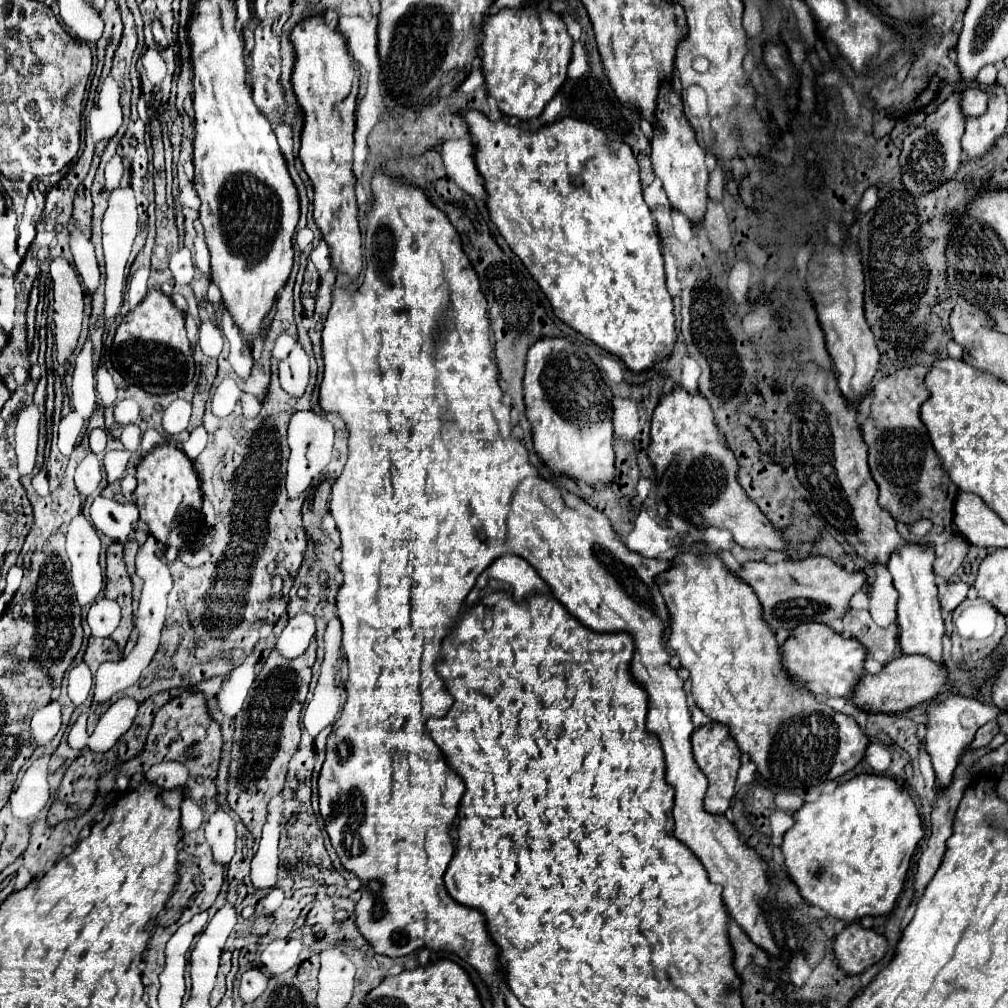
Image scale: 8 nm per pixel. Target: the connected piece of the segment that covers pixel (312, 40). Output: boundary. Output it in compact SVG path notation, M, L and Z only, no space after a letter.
M314 16L314 18L308 18L304 20L302 24L298 24L294 30L292 30L292 44L294 44L294 50L296 50L296 64L294 64L294 74L292 74L292 86L294 86L294 92L296 92L296 100L298 104L302 106L304 110L304 128L302 128L302 148L300 148L300 160L304 164L304 170L308 174L308 178L312 180L314 184L314 222L318 226L318 230L322 232L322 238L324 242L328 244L330 248L330 260L334 264L334 268L346 276L350 276L352 282L358 280L358 274L362 270L362 234L360 234L360 226L358 226L358 204L356 204L356 196L354 196L354 174L352 174L352 148L354 148L354 110L356 110L356 96L358 96L358 78L360 78L360 70L358 70L358 62L350 56L348 48L346 48L346 40L344 36L340 34L340 30L334 30L330 28L322 16Z

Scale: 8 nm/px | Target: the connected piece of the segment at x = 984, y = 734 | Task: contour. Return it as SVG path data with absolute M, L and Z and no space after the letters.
M992 720L992 722L988 722L986 726L982 726L978 732L976 732L976 738L974 738L974 742L972 742L972 750L978 750L978 748L984 748L984 746L988 746L990 742L992 742L992 738L996 736L1000 732L1000 728L998 728L998 722L996 720Z

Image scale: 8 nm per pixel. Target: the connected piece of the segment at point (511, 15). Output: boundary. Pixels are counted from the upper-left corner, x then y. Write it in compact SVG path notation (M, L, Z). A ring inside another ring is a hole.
M526 6L518 10L500 10L488 16L482 40L482 70L486 76L488 94L498 102L498 108L508 118L530 120L542 114L544 106L554 98L572 58L572 36L564 20L550 12L536 12Z

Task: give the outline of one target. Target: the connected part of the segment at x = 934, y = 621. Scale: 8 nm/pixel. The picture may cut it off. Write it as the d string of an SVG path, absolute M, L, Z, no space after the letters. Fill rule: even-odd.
M906 544L890 556L888 570L894 576L894 586L900 594L898 612L900 612L900 648L902 654L922 654L930 660L944 664L942 658L942 638L944 638L944 620L940 614L940 604L934 584L934 550L922 544Z

